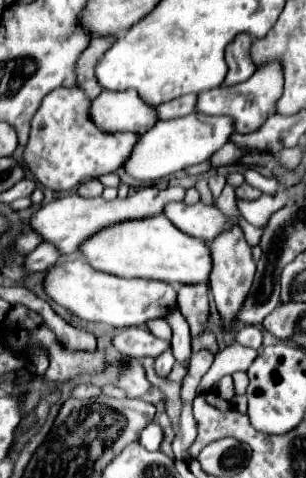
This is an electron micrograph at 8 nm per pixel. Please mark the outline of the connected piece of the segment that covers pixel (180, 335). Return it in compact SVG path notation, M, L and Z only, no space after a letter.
M171 307L169 313L165 315L167 323L173 329L173 339L171 339L171 351L175 355L177 361L187 363L189 355L191 355L191 331L189 331L189 323L187 319L181 315L179 309Z

